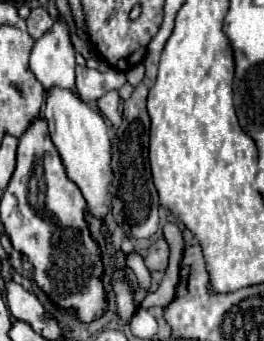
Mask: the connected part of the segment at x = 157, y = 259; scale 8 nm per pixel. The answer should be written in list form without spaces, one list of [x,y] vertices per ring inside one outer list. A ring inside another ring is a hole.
[[[164,238],[156,240],[156,242],[150,246],[148,254],[144,256],[148,270],[150,270],[150,272],[156,272],[156,270],[158,270],[158,272],[164,272],[164,270],[168,268],[168,254],[170,254],[170,250],[168,250],[166,240],[164,240]]]

